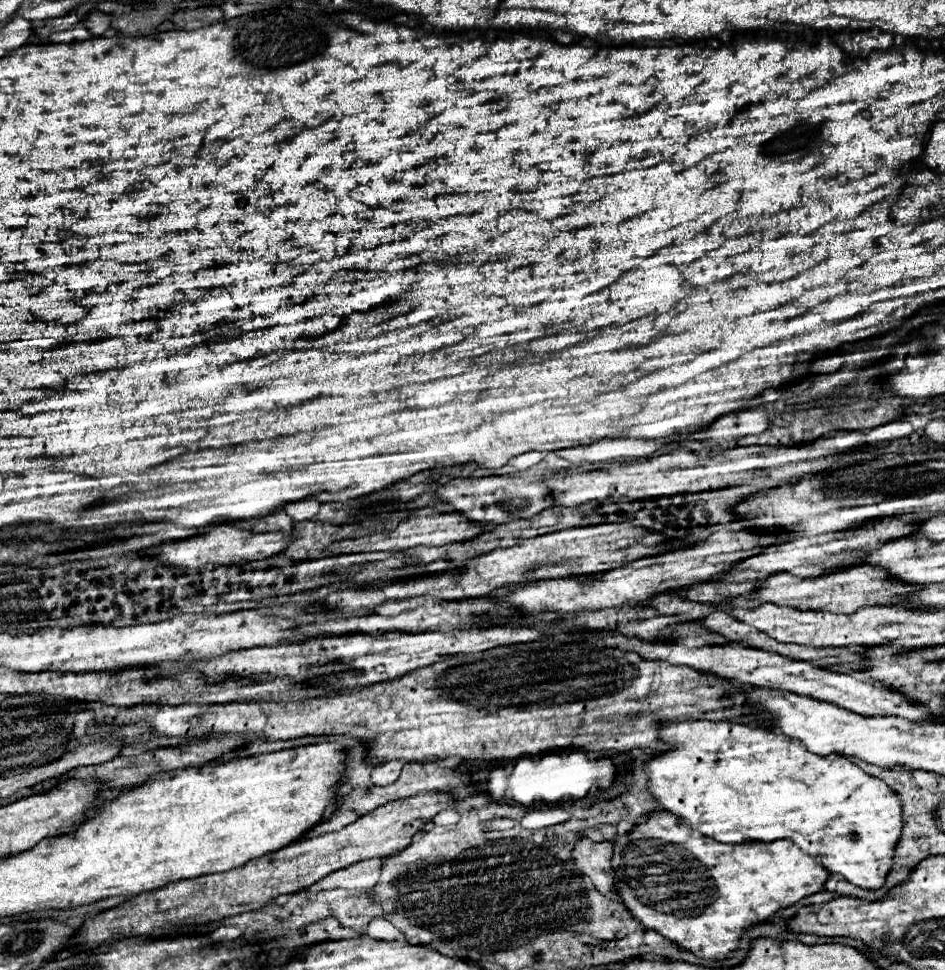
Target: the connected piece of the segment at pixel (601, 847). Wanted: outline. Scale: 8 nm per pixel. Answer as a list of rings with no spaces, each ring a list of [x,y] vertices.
[[[581,839],[575,845],[573,861],[577,861],[579,869],[593,881],[595,889],[603,895],[615,891],[615,875],[613,875],[613,843],[593,843],[591,839]]]

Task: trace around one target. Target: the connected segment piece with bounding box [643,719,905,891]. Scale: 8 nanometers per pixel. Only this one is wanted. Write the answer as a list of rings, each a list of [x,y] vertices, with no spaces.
[[[679,721],[679,723],[671,723],[667,727],[659,729],[661,739],[665,743],[675,743],[671,751],[651,759],[643,769],[649,775],[649,789],[653,793],[653,797],[659,801],[659,805],[663,805],[669,813],[679,815],[691,829],[713,837],[721,843],[745,843],[745,841],[777,841],[777,839],[791,839],[793,843],[797,843],[805,853],[815,855],[823,861],[823,865],[837,875],[843,875],[843,879],[847,879],[849,883],[863,887],[863,889],[881,889],[885,885],[885,879],[893,867],[893,853],[895,847],[901,839],[901,829],[903,829],[903,813],[901,813],[901,799],[899,795],[881,779],[867,775],[861,767],[857,767],[853,761],[849,761],[845,755],[815,755],[811,751],[805,749],[805,745],[801,745],[799,741],[793,741],[781,733],[775,733],[771,729],[759,727],[759,725],[745,725],[745,723],[735,723],[735,721]]]

